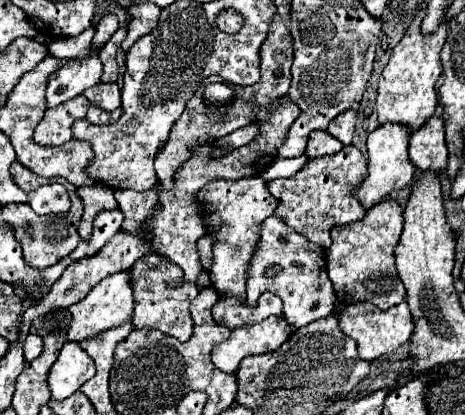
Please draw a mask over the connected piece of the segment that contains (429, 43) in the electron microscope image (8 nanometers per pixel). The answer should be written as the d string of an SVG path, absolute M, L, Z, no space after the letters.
M421 9L413 17L403 39L393 49L391 59L379 77L379 91L377 91L379 123L387 123L387 121L405 123L405 125L411 125L411 129L415 131L433 115L433 111L437 107L435 83L441 75L439 53L447 39L447 21L443 21L439 25L439 29L433 31L431 35L423 35L423 31L421 31L423 17L425 17L425 9Z

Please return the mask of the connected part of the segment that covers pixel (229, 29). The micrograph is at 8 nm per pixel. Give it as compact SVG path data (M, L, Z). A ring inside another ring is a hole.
M221 11L217 15L217 25L223 33L237 33L243 27L243 17L237 11Z

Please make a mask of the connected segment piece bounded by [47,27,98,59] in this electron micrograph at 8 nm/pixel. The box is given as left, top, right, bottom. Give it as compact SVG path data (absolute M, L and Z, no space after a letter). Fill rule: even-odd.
M93 27L85 29L77 37L53 39L47 47L51 55L57 55L60 59L95 57L98 53L91 47L91 39L93 39Z

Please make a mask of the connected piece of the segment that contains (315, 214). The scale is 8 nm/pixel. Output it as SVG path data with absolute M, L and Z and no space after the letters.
M347 145L335 155L309 159L309 163L291 179L277 179L269 181L267 187L273 197L277 197L279 207L275 215L283 217L289 227L305 235L309 241L329 247L331 245L331 229L341 227L347 223L355 223L363 219L367 209L359 203L359 199L353 197L355 187L367 177L367 161L363 159L363 153Z

